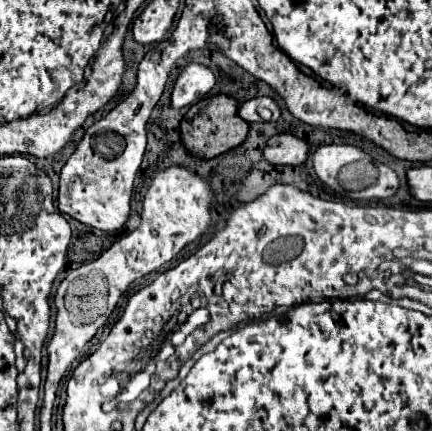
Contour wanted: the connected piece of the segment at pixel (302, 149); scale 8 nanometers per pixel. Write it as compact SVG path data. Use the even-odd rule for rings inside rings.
M290 133L278 135L278 145L266 145L264 159L272 165L300 165L308 159L310 145L304 139L298 139Z

